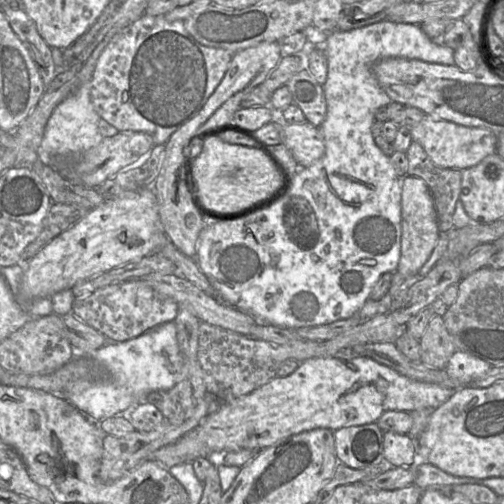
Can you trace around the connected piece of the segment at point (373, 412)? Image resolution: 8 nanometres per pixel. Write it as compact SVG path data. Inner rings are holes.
M362 356L362 357L355 357L352 359L337 359L329 357L311 358L299 362L297 369L292 374L286 377L275 377L274 379L270 380L268 383L264 384L263 386L257 388L256 390L247 395L229 401L222 401L221 407L217 412L213 414L208 414L196 428L189 431L181 438L191 433L192 436L195 436L200 442L202 442L206 446L207 455L197 456L196 459L200 457L209 457L209 455L211 454L222 455L223 453L226 452L241 450L241 449L262 450L264 448L267 448L269 446L278 443L279 441L289 436L317 428L325 428L335 431L342 427L375 423L384 412L390 410L392 411L400 410L409 413L419 409L435 410L444 402L446 402L457 390L458 389L451 389L435 383L428 383L411 379L407 376L398 373L397 371L388 366L380 364L379 362L375 361L370 357Z

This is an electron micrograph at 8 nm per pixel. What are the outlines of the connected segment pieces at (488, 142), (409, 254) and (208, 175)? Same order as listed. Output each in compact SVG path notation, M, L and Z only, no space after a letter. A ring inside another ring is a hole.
M426 114L415 126L411 127L414 142L420 144L432 162L441 168L463 170L480 163L485 157L496 153L498 134L484 128L466 127Z
M415 176L402 178L401 256L396 272L406 278L420 278L419 271L430 258L440 237L433 197L425 181Z
M217 137L201 140L192 155L187 183L194 189L201 206L213 212L232 212L278 195L287 185L287 177L264 148L225 142Z

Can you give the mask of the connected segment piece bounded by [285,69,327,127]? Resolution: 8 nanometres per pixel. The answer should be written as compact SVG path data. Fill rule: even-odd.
M306 69L296 73L285 86L291 93L293 104L302 110L306 121L320 127L327 113L323 86Z

